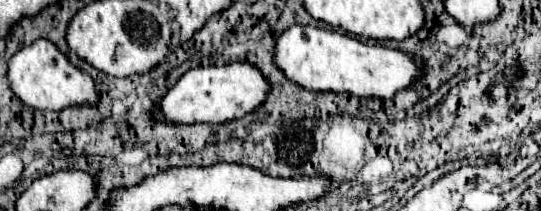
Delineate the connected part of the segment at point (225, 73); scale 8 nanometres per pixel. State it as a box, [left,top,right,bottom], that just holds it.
[151,63,269,125]

